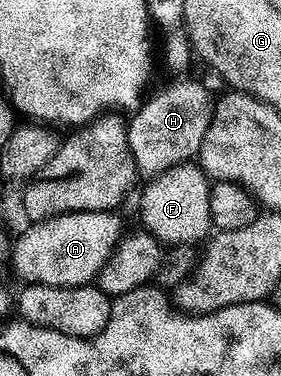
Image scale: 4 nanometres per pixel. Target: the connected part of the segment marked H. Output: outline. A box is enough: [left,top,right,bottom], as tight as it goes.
[128,80,216,177]

